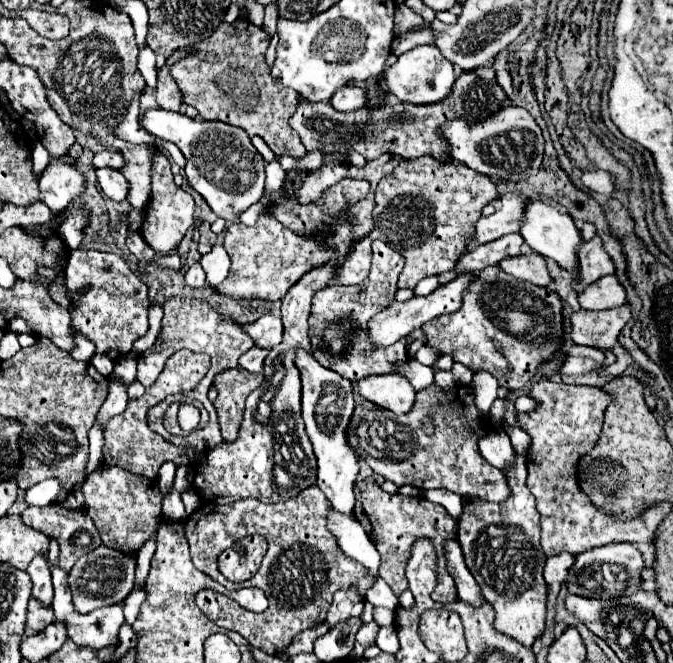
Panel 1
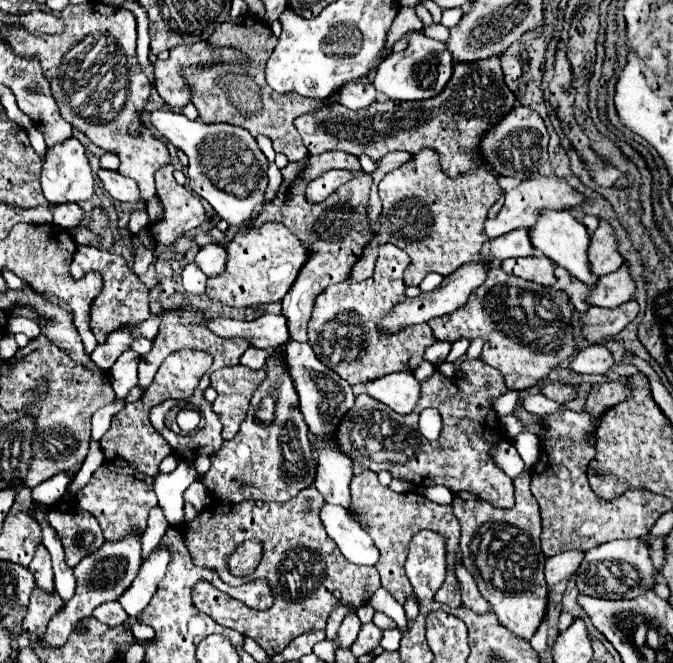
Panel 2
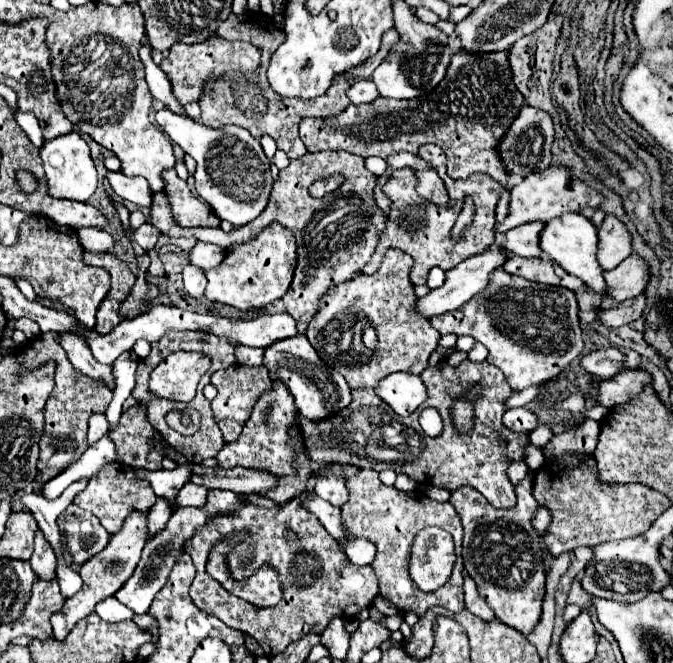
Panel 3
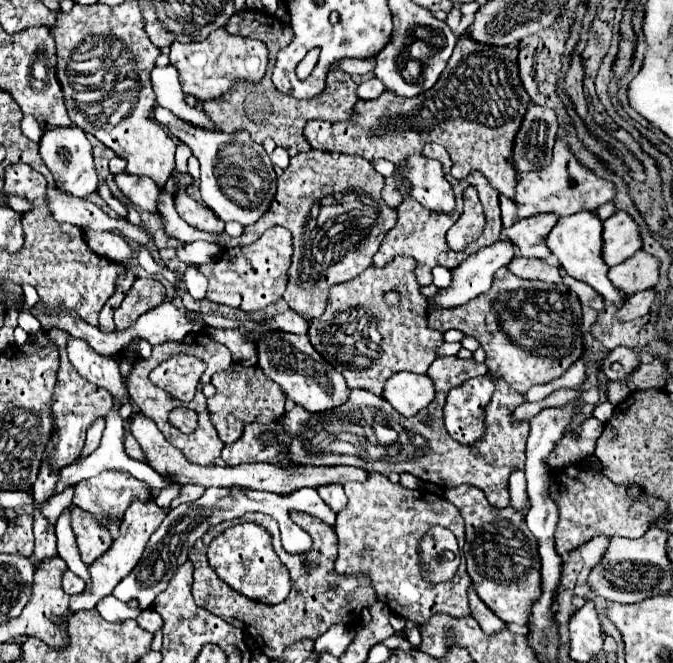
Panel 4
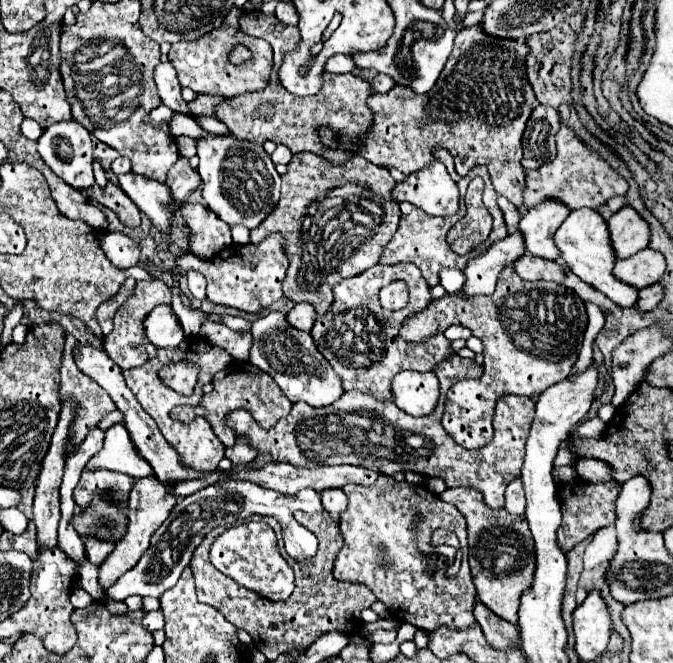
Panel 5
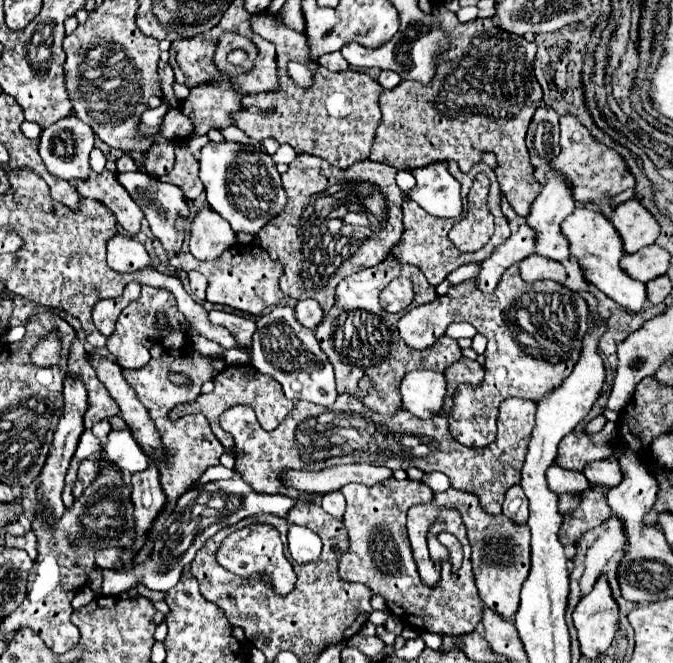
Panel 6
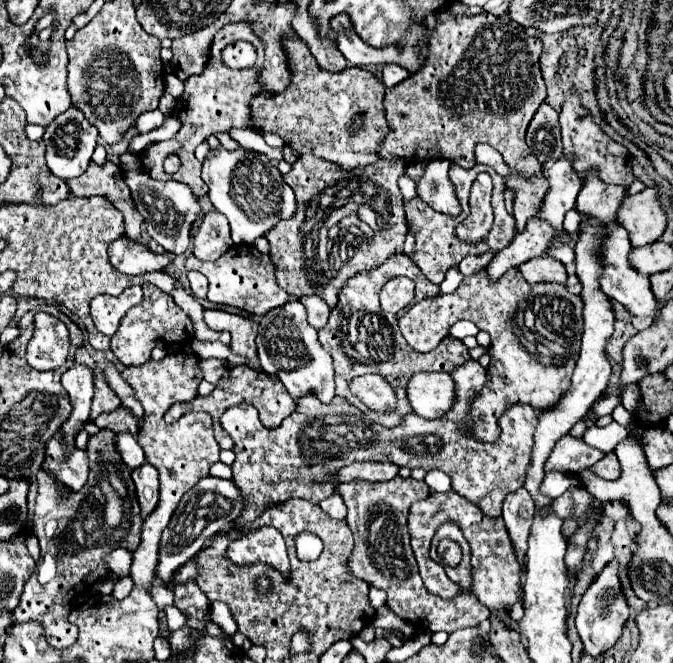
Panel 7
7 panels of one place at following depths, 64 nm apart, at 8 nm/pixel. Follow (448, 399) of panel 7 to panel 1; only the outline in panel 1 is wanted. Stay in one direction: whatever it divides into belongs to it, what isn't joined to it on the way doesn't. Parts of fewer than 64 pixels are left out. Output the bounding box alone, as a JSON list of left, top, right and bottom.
[356,374,416,414]

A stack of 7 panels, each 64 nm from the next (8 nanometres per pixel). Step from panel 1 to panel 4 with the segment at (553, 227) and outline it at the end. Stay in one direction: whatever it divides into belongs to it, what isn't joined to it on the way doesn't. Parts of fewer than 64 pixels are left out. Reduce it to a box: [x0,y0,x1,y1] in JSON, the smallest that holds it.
[548,212,624,302]

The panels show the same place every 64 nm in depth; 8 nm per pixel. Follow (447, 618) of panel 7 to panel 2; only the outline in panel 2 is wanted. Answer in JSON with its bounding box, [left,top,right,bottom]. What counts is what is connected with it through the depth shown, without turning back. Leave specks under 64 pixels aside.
[350,470,462,608]

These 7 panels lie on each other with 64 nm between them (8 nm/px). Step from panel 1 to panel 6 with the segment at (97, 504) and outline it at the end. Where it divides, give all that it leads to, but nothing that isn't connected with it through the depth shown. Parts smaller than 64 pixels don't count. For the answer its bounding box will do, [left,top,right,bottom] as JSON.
[74,460,100,496]

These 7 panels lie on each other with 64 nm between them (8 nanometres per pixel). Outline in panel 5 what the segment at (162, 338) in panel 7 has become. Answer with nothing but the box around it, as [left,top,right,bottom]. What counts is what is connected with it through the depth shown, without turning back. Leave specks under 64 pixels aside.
[104,280,172,370]

